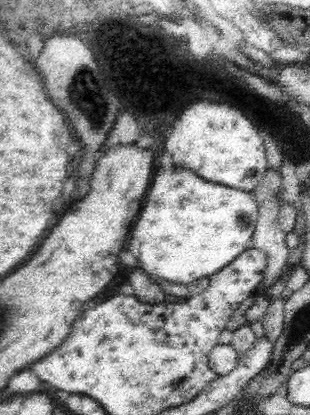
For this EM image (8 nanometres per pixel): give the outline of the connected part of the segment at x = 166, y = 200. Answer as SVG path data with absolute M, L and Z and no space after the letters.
M156 167L140 220L131 228L128 250L138 258L139 266L152 277L186 286L196 280L214 276L248 249L248 242L259 216L256 201L249 192L208 182L185 168Z

